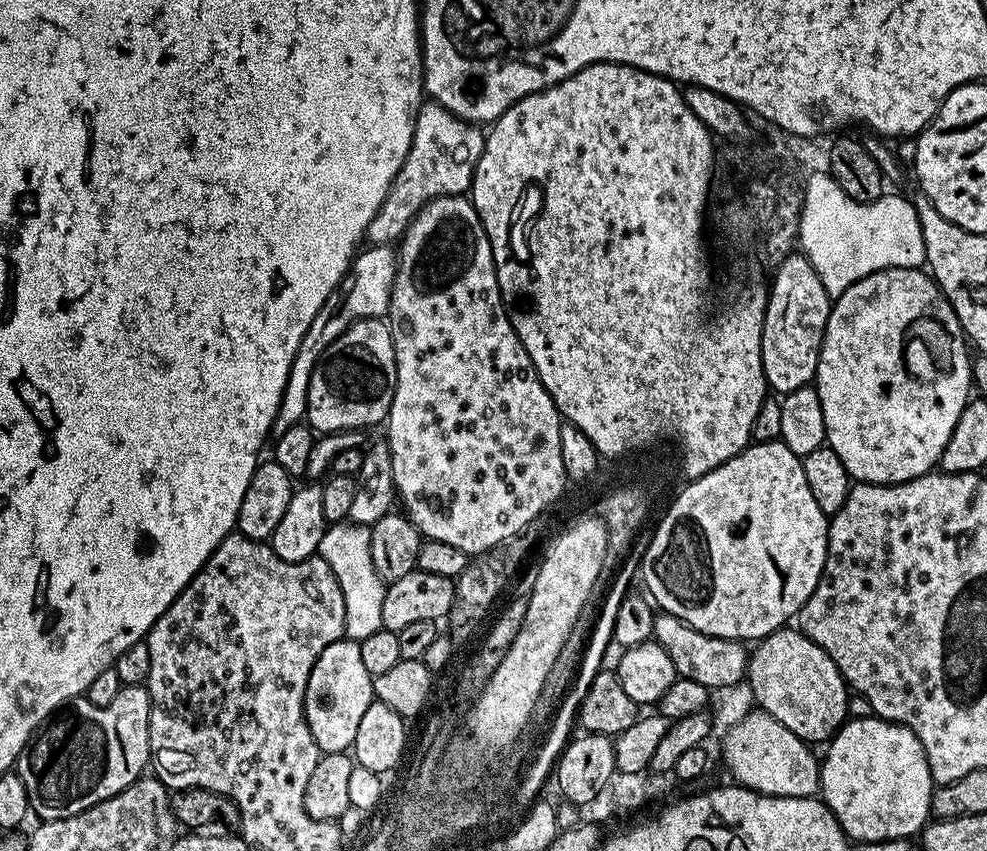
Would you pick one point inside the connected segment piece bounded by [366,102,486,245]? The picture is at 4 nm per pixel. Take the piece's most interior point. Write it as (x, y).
(441, 161)

